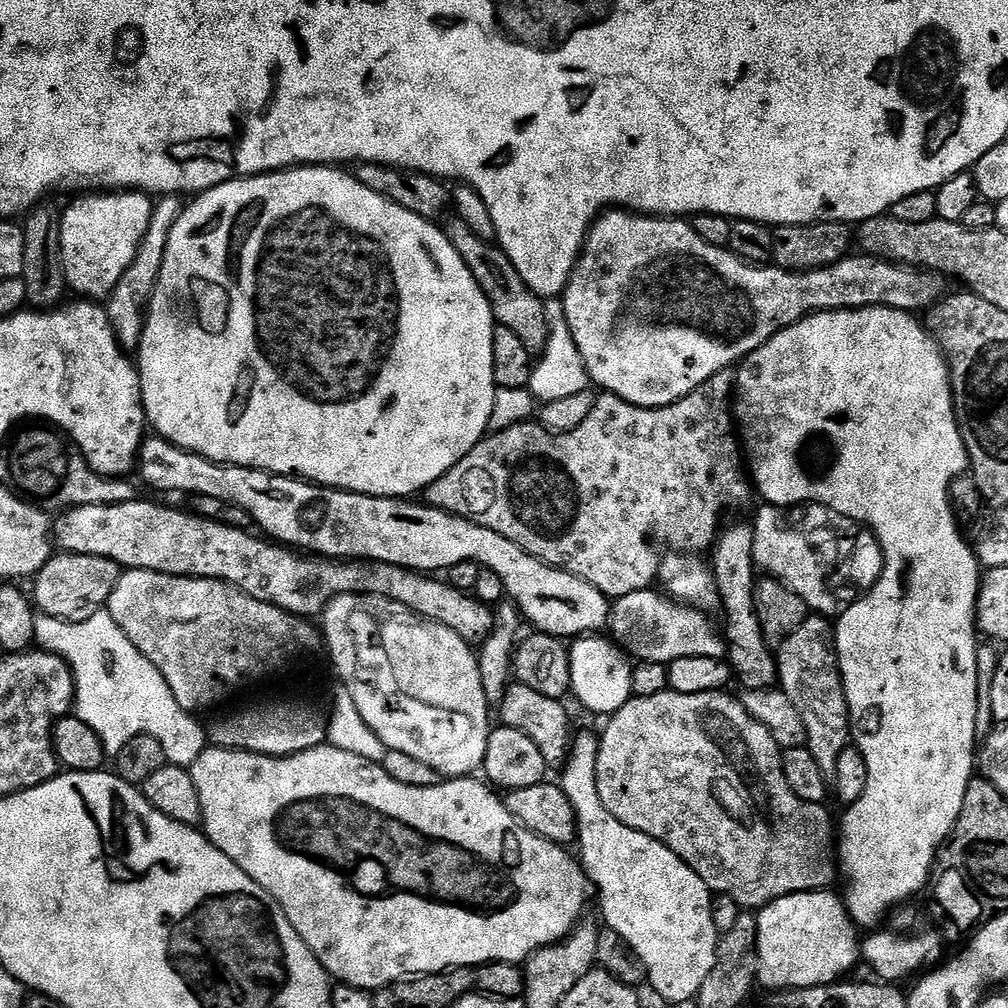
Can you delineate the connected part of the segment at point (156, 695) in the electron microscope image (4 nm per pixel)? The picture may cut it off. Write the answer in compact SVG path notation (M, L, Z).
M102 610L86 622L64 624L56 632L56 640L46 644L47 651L64 661L74 685L74 715L100 739L104 755L114 758L120 748L136 736L158 738L162 742L164 759L179 768L191 769L194 762L209 747L206 728L191 712L184 712L174 702L166 678L126 638L107 610Z

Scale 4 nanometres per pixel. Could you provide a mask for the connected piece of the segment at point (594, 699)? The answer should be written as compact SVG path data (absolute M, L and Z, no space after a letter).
M585 634L571 641L568 658L570 660L570 692L588 712L597 712L603 718L611 717L626 702L633 699L632 670L633 661L629 659L623 648L611 639L600 634Z

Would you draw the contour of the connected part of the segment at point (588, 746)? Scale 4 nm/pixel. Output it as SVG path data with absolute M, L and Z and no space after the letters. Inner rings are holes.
M577 735L558 777L560 789L570 798L576 815L579 863L594 892L596 887L600 895L603 923L627 942L653 990L672 1004L695 1001L716 961L718 933L712 921L713 893L678 854L618 822L602 806L596 785L599 749L595 735Z

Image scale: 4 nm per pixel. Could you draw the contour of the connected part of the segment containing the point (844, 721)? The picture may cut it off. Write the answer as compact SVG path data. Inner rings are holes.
M809 615L779 645L776 656L778 686L790 698L802 714L802 722L806 726L807 748L814 754L814 762L824 777L831 778L834 766L838 762L838 754L849 747L850 725L848 722L848 703L844 693L844 683L840 677L840 663L836 660L834 647L834 628L823 616Z

